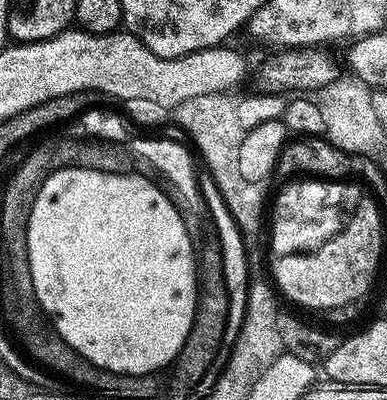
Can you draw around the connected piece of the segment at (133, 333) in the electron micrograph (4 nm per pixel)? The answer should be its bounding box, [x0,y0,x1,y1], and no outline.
[29,167,192,376]

